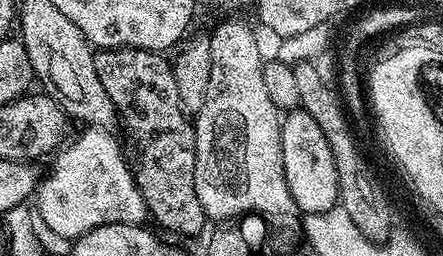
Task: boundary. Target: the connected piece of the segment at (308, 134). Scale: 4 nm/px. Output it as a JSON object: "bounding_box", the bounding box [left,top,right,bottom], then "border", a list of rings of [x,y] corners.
{"bounding_box":[280,109,340,215],"border":[[[302,109],[287,112],[280,121],[280,144],[286,185],[293,204],[301,207],[304,215],[317,215],[337,206],[340,203],[338,169],[334,165],[330,141],[326,141],[326,133],[322,133],[318,121],[314,121],[314,117]]]}

